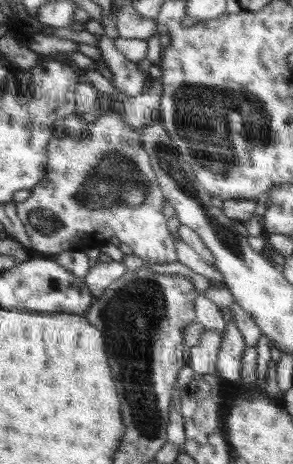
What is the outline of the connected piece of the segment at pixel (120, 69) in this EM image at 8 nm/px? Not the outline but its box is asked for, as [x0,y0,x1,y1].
[98,34,147,96]

